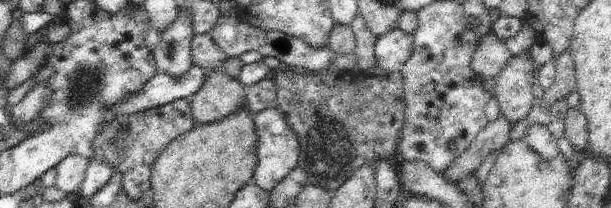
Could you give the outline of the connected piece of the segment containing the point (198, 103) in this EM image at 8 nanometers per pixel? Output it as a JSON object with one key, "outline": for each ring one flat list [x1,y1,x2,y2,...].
{"outline":[[222,68,213,69,210,75,206,77,204,85,200,87,200,91,194,94,191,112,199,124,216,123,228,115,234,115,238,109,242,109,247,103,246,96,246,87,243,83,229,76]]}

